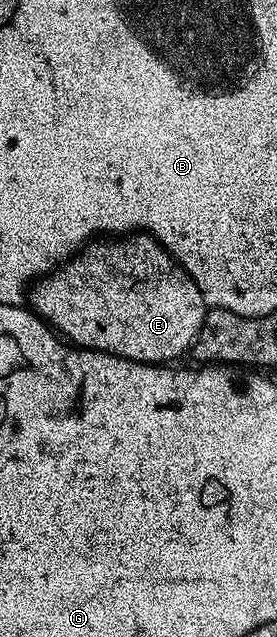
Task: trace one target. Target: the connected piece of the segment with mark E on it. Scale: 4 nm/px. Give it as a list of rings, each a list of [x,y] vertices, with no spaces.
[[[132,233],[123,241],[92,241],[79,252],[78,257],[73,257],[67,263],[56,268],[50,275],[43,276],[31,284],[30,287],[31,310],[34,311],[45,323],[51,325],[67,342],[93,351],[105,351],[111,355],[117,355],[119,359],[133,359],[139,363],[159,363],[161,365],[171,364],[179,355],[187,356],[193,343],[196,342],[198,333],[202,329],[202,321],[206,304],[198,285],[183,271],[168,254],[168,250],[147,233]]]

